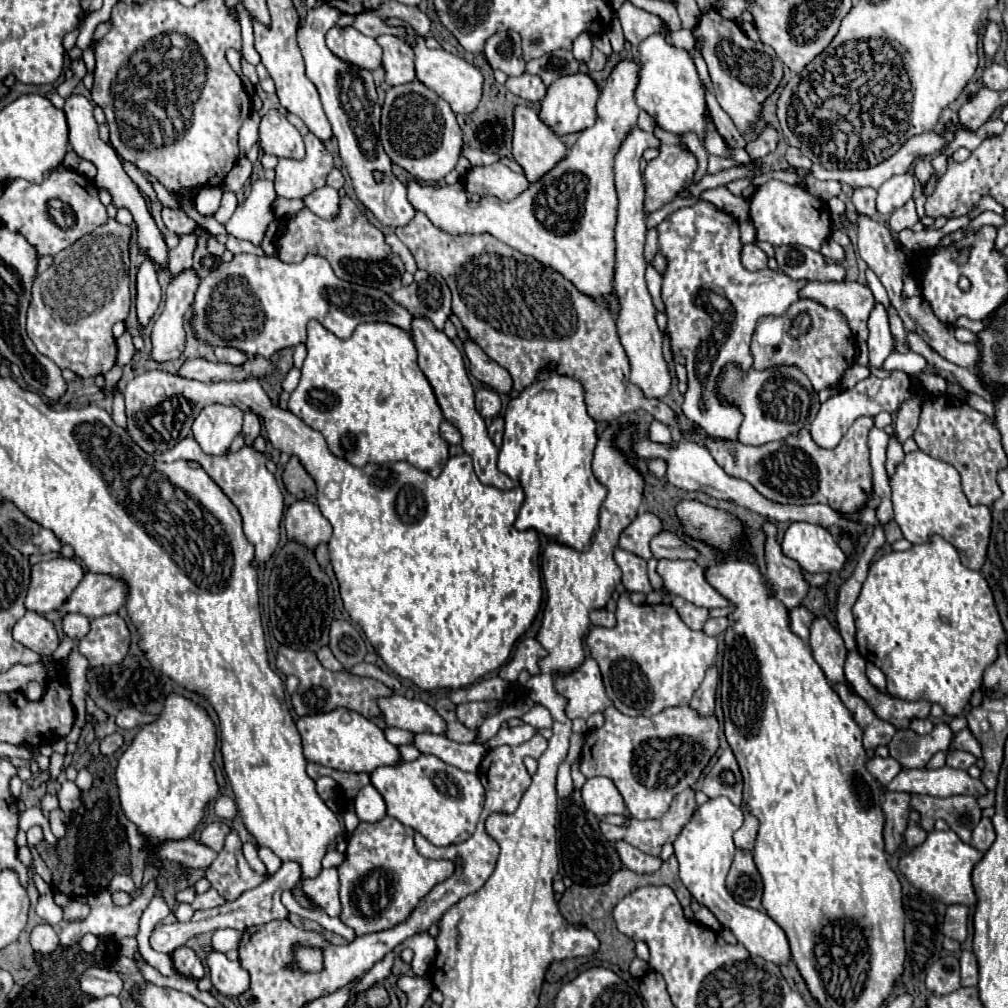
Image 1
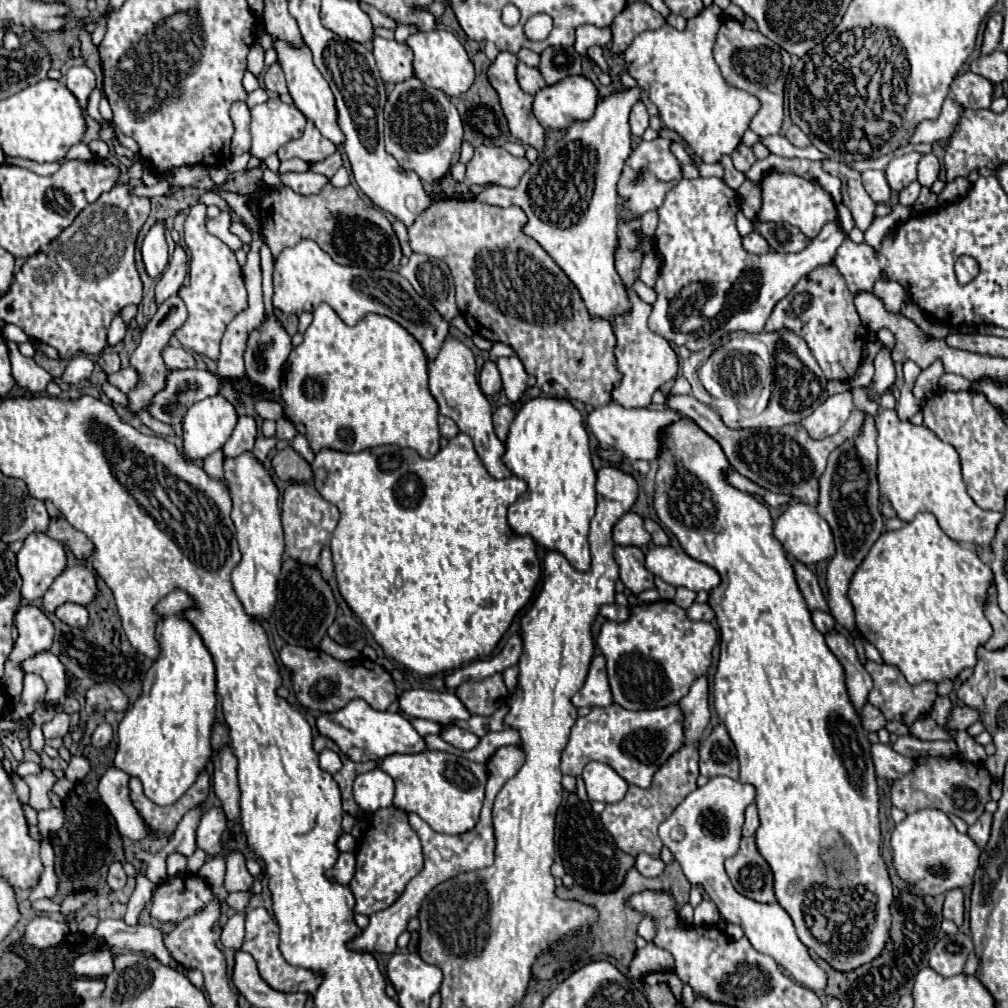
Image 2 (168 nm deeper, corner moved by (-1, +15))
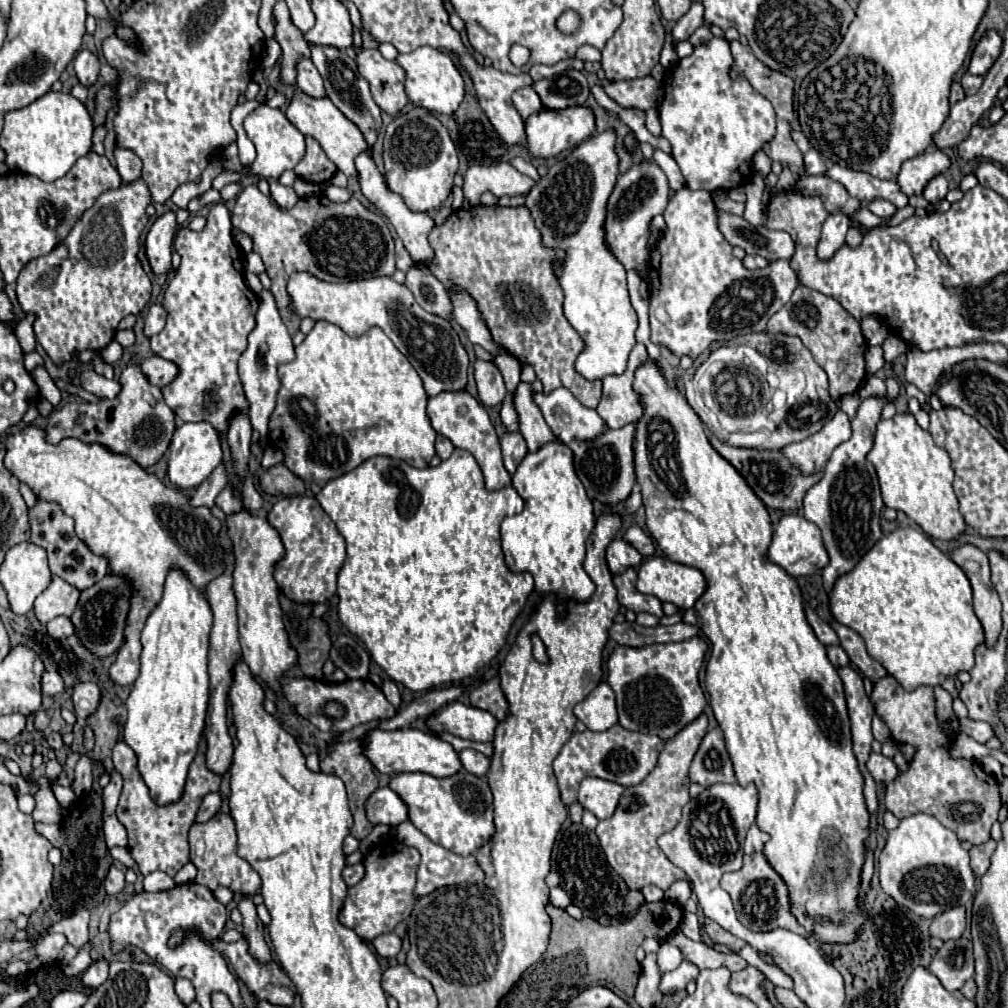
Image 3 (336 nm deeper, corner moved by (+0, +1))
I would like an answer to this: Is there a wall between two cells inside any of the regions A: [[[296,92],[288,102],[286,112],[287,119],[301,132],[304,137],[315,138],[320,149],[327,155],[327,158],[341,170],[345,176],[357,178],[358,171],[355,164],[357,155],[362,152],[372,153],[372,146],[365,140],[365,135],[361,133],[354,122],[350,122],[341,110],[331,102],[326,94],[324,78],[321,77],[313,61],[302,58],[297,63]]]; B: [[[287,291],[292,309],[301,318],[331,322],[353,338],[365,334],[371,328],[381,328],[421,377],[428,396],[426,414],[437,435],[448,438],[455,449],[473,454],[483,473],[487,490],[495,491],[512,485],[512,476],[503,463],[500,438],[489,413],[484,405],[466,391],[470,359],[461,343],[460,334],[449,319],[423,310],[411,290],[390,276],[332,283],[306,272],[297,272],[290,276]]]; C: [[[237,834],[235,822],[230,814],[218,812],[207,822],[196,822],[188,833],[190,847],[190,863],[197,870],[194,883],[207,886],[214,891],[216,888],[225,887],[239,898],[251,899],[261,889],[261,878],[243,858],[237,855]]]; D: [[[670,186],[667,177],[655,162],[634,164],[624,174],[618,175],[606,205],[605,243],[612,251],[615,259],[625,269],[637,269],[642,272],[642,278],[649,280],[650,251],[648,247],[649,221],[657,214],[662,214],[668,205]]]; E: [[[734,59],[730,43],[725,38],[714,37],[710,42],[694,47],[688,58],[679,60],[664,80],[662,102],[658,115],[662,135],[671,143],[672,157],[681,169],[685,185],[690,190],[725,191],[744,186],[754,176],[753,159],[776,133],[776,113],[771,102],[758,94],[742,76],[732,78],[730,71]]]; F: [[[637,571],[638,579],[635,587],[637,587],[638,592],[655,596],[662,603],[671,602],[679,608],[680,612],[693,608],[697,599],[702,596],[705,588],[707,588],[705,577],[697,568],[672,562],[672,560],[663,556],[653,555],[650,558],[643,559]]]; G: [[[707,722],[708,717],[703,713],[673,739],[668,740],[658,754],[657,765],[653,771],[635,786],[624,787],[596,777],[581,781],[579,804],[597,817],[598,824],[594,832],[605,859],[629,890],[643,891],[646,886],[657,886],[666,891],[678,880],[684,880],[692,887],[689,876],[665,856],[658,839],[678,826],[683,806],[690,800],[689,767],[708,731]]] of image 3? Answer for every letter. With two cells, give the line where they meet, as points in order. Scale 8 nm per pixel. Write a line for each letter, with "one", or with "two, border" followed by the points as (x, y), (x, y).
A: two, border (297, 89), (313, 97), (327, 97)
B: two, border (465, 391), (445, 390), (432, 397), (428, 397)
C: one
D: one
E: one
F: one
G: two, border (624, 787), (614, 812), (608, 818), (598, 821)

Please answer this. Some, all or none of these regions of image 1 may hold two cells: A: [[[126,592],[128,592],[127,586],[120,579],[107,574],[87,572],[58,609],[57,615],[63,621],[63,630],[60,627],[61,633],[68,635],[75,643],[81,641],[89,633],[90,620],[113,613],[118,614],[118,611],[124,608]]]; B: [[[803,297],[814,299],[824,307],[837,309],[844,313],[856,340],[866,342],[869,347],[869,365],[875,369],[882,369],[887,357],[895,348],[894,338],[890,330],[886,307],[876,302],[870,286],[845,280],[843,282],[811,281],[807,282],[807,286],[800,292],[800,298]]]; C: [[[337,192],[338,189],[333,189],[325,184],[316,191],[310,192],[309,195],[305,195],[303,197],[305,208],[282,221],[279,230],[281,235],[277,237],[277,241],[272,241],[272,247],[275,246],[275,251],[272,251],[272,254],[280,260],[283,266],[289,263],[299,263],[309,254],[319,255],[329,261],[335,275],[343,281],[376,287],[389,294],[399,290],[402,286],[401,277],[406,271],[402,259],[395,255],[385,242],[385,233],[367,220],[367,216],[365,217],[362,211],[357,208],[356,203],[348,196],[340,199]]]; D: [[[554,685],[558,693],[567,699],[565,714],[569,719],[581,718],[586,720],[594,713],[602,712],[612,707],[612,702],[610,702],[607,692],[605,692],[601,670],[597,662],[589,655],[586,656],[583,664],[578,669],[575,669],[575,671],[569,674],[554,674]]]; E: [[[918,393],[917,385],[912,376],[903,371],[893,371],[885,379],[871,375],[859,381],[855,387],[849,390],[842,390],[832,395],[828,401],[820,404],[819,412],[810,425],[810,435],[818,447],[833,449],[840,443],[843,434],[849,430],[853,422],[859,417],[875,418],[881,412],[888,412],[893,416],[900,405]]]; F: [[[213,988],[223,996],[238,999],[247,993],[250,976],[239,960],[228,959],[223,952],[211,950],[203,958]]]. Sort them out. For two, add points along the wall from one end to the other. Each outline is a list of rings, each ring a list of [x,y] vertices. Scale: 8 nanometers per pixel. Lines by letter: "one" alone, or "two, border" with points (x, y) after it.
A: two, border (60, 617), (69, 612), (76, 612), (89, 620)
B: two, border (876, 302), (867, 319), (868, 337), (866, 342)
C: two, border (340, 199), (337, 212), (330, 218), (323, 218), (305, 208)
D: one
E: one
F: one

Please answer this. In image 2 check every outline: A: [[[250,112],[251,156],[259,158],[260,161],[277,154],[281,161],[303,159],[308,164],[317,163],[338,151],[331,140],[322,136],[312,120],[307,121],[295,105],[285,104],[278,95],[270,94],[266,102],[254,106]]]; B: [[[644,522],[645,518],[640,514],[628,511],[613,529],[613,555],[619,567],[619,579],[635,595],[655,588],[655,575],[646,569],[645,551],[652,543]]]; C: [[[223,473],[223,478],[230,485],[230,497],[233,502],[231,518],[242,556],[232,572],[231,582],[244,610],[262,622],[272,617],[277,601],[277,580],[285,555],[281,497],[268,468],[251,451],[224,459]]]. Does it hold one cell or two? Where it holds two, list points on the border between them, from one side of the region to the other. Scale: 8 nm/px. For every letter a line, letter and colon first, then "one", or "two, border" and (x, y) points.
A: two, border (307, 121), (301, 135), (285, 143), (277, 153)
B: two, border (615, 545), (638, 545), (645, 549)
C: one

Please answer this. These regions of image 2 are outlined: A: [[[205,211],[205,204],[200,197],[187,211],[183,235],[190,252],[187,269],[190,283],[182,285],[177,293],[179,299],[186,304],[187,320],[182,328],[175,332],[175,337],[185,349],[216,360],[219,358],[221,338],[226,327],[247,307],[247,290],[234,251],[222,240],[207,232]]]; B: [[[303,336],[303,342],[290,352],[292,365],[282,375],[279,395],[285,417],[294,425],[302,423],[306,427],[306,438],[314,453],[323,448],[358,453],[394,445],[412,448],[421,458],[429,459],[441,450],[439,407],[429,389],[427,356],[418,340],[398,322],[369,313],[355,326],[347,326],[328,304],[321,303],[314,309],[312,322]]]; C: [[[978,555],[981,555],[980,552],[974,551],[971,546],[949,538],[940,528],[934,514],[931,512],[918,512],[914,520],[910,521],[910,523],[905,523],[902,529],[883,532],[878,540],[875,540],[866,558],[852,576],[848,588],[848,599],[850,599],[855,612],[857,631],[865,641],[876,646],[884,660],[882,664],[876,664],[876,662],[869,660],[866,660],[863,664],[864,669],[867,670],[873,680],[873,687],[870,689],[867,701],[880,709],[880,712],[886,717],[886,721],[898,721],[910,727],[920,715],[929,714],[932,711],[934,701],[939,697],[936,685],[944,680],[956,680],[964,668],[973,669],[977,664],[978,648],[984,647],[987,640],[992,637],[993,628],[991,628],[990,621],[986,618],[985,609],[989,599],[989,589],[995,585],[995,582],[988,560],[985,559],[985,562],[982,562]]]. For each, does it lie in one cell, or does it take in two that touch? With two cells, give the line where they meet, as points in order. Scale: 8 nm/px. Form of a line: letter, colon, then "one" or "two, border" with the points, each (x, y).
A: one
B: one
C: two, border (884, 663), (894, 665), (909, 683), (914, 684), (926, 680), (933, 681), (936, 684)

